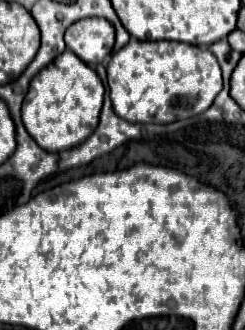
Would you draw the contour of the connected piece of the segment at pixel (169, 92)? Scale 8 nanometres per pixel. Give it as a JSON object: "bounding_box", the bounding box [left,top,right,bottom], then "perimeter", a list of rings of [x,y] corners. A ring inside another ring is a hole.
{"bounding_box":[108,39,222,123],"perimeter":[[[130,39],[120,51],[116,51],[108,63],[108,87],[116,115],[134,123],[172,123],[186,115],[198,115],[206,111],[216,95],[222,91],[222,71],[212,51],[196,49],[194,45],[180,41],[142,41]]]}

